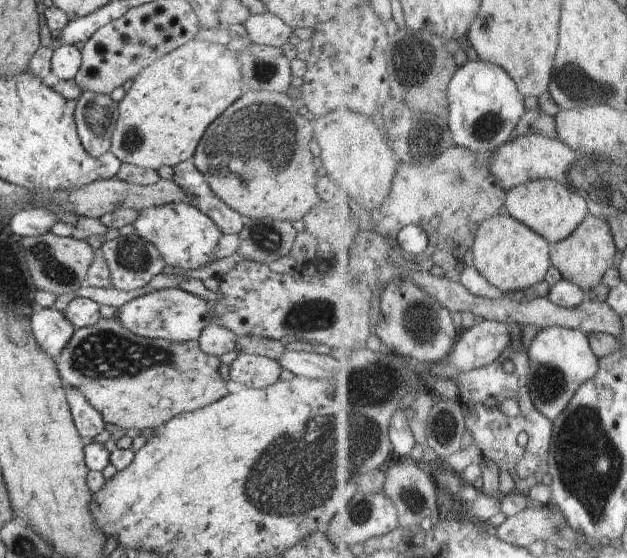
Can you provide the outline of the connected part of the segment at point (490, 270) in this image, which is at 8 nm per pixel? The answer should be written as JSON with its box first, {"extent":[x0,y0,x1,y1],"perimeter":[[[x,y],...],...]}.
{"extent":[474,212,554,292],"perimeter":[[[510,212],[494,216],[478,230],[474,246],[475,265],[504,292],[529,289],[546,280],[554,268],[554,243]]]}

